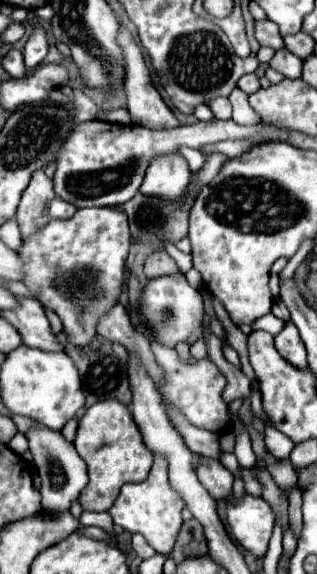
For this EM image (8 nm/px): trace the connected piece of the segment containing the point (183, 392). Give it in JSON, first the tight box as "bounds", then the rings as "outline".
{"bounds":[152,345,230,433],"outline":[[[152,345],[152,351],[156,355],[156,361],[166,371],[166,381],[164,381],[166,385],[160,389],[162,397],[166,397],[174,407],[178,407],[192,425],[208,429],[208,431],[224,433],[230,425],[230,415],[228,415],[228,407],[222,399],[226,379],[218,371],[218,367],[210,359],[202,359],[202,361],[192,359],[190,365],[184,365],[178,359],[178,353],[174,349],[168,349],[162,345]]]}

